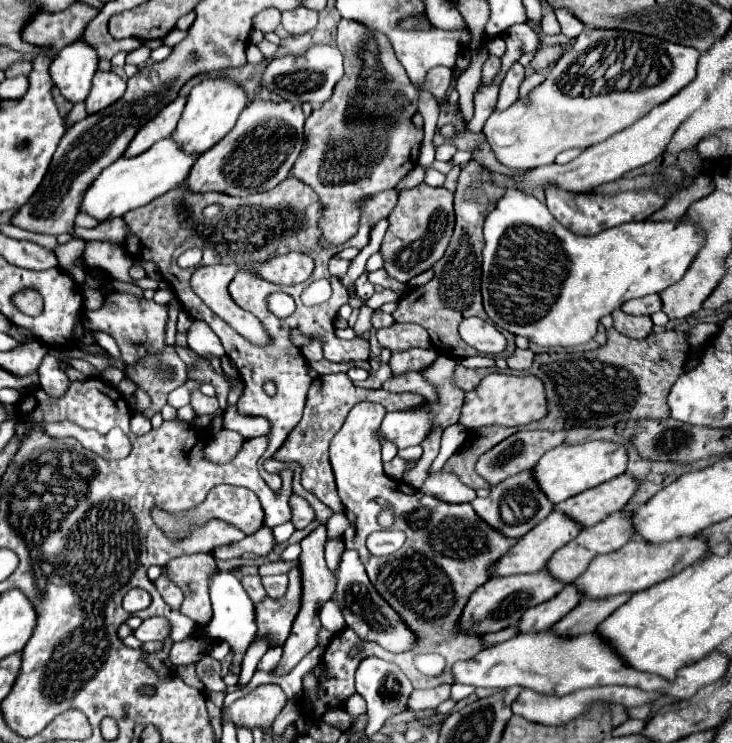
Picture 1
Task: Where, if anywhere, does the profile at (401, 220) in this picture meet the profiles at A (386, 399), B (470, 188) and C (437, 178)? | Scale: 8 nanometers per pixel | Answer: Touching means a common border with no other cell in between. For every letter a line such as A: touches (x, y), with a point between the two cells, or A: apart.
A: apart
B: touches (452, 232)
C: touches (431, 185)

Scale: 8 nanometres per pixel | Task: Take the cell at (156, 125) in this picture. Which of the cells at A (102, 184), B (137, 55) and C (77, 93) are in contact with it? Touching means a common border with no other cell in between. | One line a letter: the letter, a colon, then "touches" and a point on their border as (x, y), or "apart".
A: touches (146, 150)
B: apart
C: apart

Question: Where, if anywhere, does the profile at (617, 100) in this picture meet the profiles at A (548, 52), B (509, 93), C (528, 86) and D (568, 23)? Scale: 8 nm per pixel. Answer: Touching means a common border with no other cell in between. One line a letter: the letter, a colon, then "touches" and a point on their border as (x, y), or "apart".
A: touches (557, 59)
B: touches (508, 108)
C: touches (534, 88)
D: touches (579, 33)

